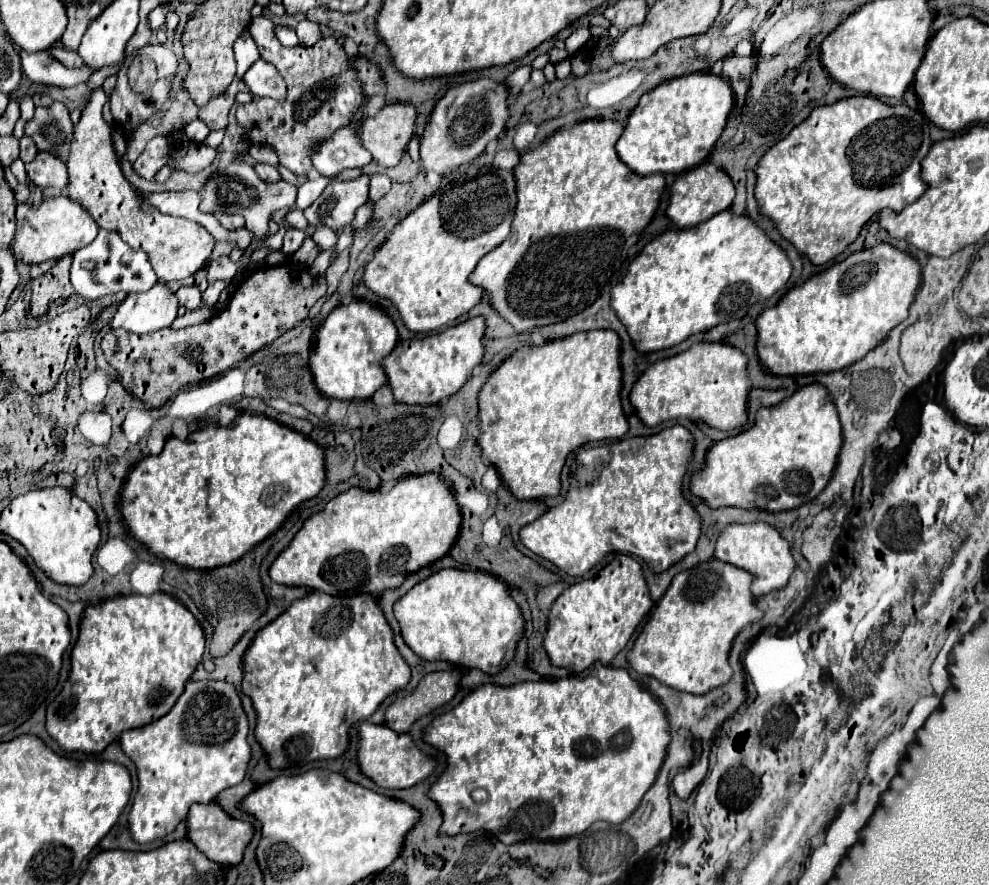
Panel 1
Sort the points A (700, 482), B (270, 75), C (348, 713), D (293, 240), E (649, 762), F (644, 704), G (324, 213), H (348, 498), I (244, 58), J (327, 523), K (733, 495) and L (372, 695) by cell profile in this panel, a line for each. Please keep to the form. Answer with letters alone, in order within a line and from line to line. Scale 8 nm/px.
A K
B
C L
D
E F
G
H J
I

